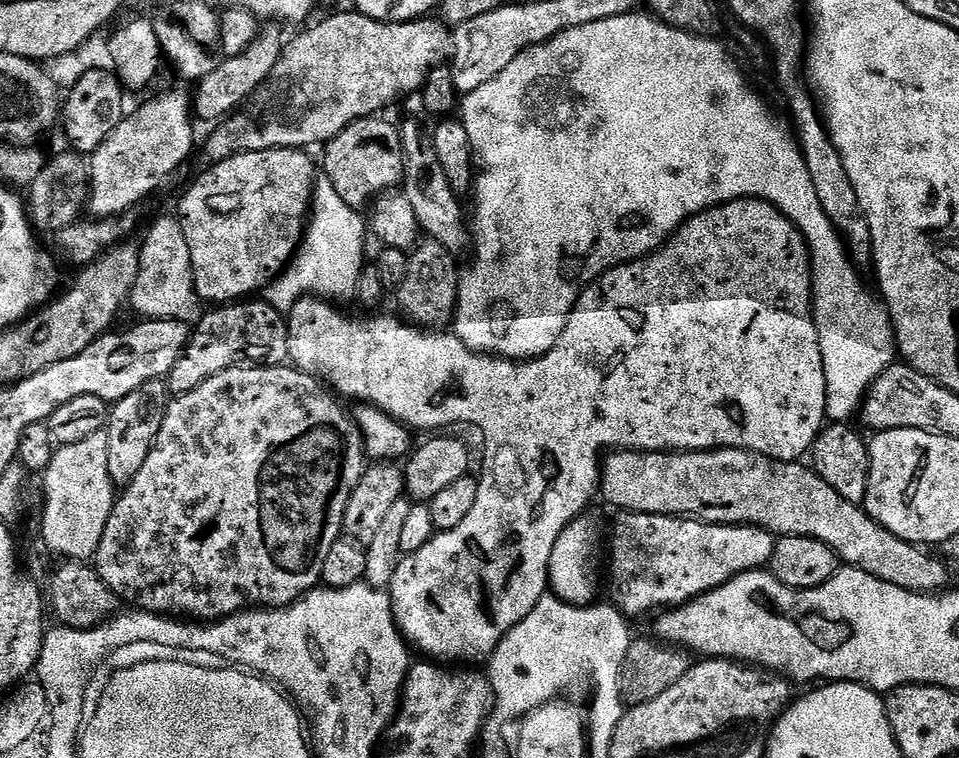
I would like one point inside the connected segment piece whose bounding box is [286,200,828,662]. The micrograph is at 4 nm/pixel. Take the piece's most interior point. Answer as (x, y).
(708, 343)

